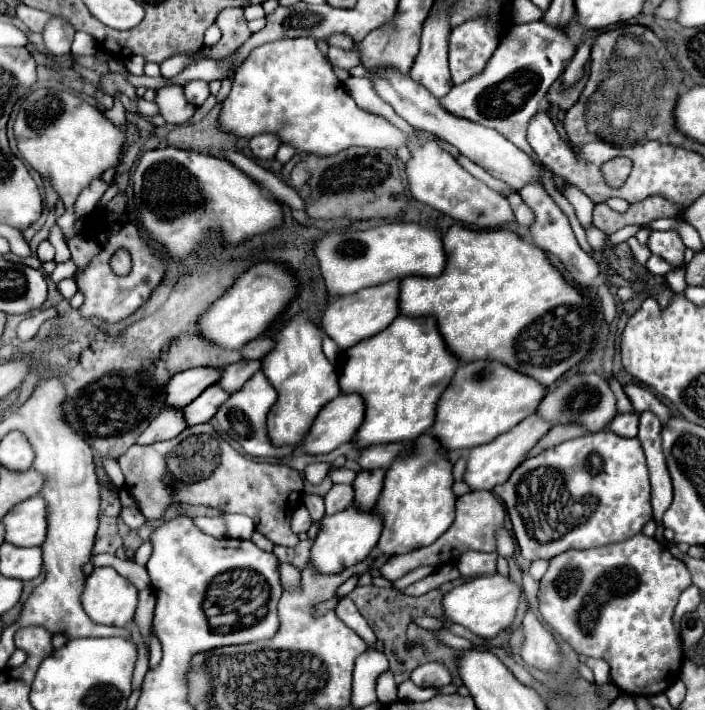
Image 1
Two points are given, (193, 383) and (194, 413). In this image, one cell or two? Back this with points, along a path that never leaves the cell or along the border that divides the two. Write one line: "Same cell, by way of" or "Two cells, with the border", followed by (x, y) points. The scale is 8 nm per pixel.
Two cells, with the border (182, 410), (186, 405), (194, 401), (200, 393), (216, 384)

